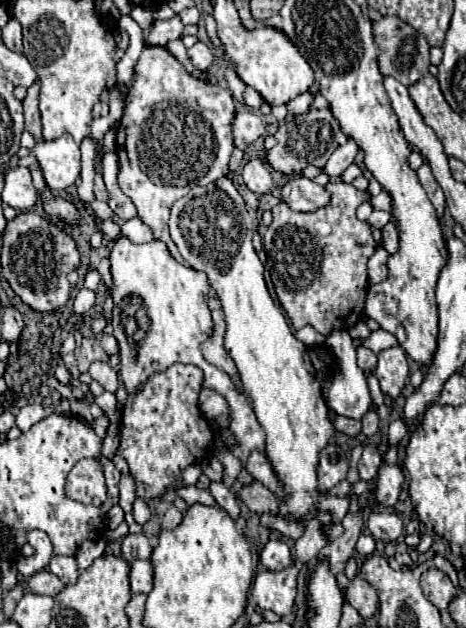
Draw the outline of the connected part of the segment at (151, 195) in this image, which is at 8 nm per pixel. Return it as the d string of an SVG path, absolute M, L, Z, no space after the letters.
M147 45L135 65L133 85L125 97L125 111L117 129L117 157L119 157L119 187L131 197L137 207L139 219L149 225L155 233L155 239L167 243L171 255L177 261L183 261L177 245L169 237L167 221L171 205L189 193L193 185L209 185L215 179L227 175L229 157L235 149L231 121L235 117L235 101L229 89L213 85L209 81L195 79L185 71L185 67L165 49Z

